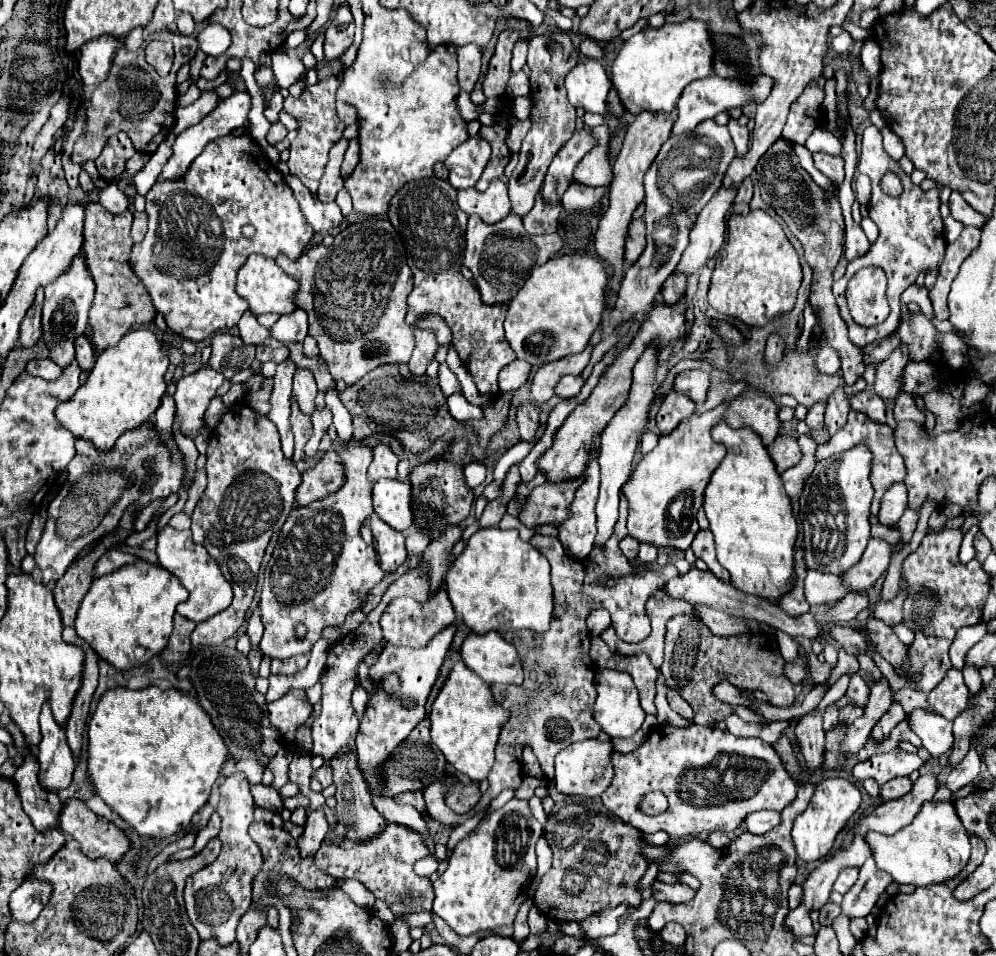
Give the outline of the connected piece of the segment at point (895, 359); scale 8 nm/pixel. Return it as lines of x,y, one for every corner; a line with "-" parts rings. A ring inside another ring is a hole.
899,348
885,360
885,364
877,366
877,378
875,378
875,392
883,400
895,400
901,392
901,376
909,362
909,356
905,356
905,348

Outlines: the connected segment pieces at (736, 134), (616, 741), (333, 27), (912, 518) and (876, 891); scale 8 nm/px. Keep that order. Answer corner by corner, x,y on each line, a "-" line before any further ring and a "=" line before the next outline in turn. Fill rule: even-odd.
731,118
731,122
729,122
727,128
729,128
729,132
731,132
731,138
733,138
737,156
745,156
747,150
749,150
749,130
747,130
747,128
741,128
735,118
=
639,730
635,736
631,738
611,738
611,744
613,744
613,752
617,754
629,754
633,750
637,750
643,742
645,742
645,732
=
341,4
335,12
335,16
325,24
325,42
323,50
325,59
322,63
316,64
315,68
320,71
325,63
337,60
353,42
353,14
349,4
=
907,508
905,514
903,514
901,520
899,520
899,532
901,532
901,536
903,536
901,544
905,544
905,542
911,540
913,532
915,532
915,526
917,526
917,520
919,520
919,512
915,512
913,508
=
869,858
859,868
859,880
843,896
841,914
845,914
847,918
867,916
889,884
891,884
891,874
885,870
879,870
875,860

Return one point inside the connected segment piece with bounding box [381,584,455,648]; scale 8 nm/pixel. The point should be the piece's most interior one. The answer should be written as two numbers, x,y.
403,625

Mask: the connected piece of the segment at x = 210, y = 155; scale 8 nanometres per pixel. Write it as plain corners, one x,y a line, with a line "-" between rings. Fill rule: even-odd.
251,126
245,128
243,136
223,136
209,142
193,162
193,168
189,168
189,174
185,174
185,180
179,180
177,184
155,184
145,196
149,230
145,240
133,246
131,268
149,290
153,306
165,316
167,326
193,342
235,328
243,312
249,308
249,304
235,292
237,272
249,254
257,252
267,258
285,254
287,258
297,260
315,236
315,230
301,214
299,202
283,174
279,174
267,160
265,152
253,142
249,132
-
245,224
255,228
253,236
243,236
241,228

